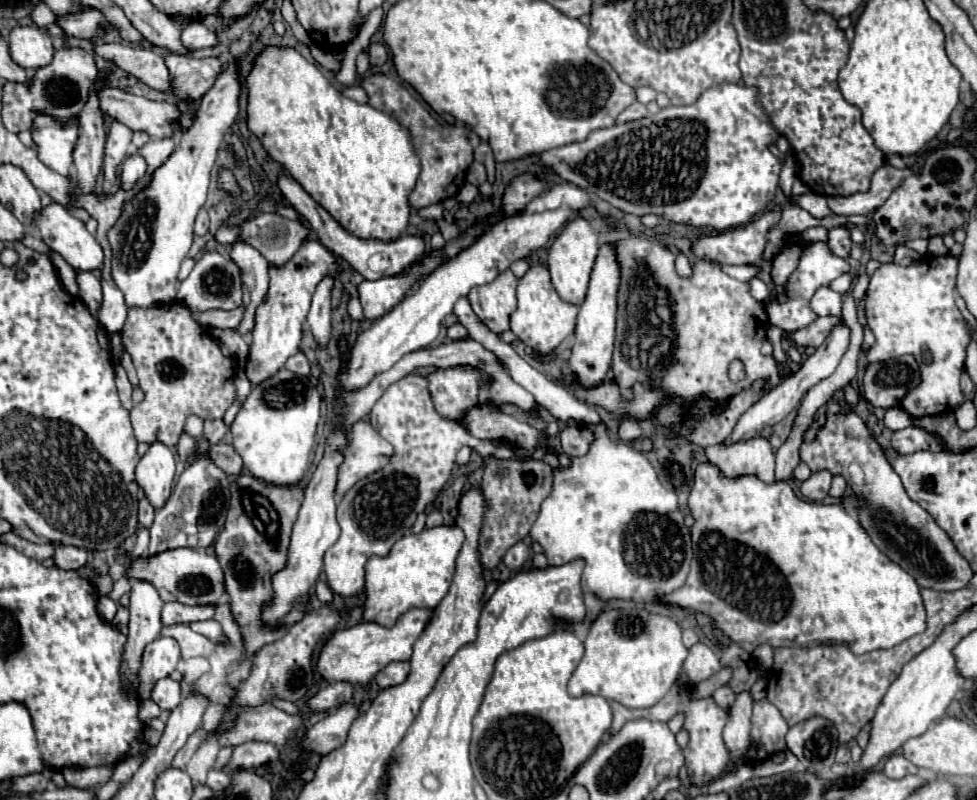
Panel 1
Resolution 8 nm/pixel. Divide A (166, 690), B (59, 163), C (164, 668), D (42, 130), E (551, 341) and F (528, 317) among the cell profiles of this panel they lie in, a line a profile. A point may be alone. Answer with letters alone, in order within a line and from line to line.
A
B D
C
E F

